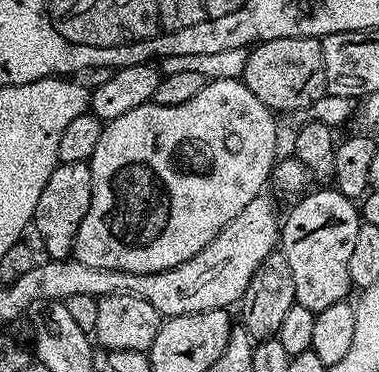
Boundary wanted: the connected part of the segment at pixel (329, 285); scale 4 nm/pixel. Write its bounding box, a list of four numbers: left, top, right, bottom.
[279,188,363,312]

